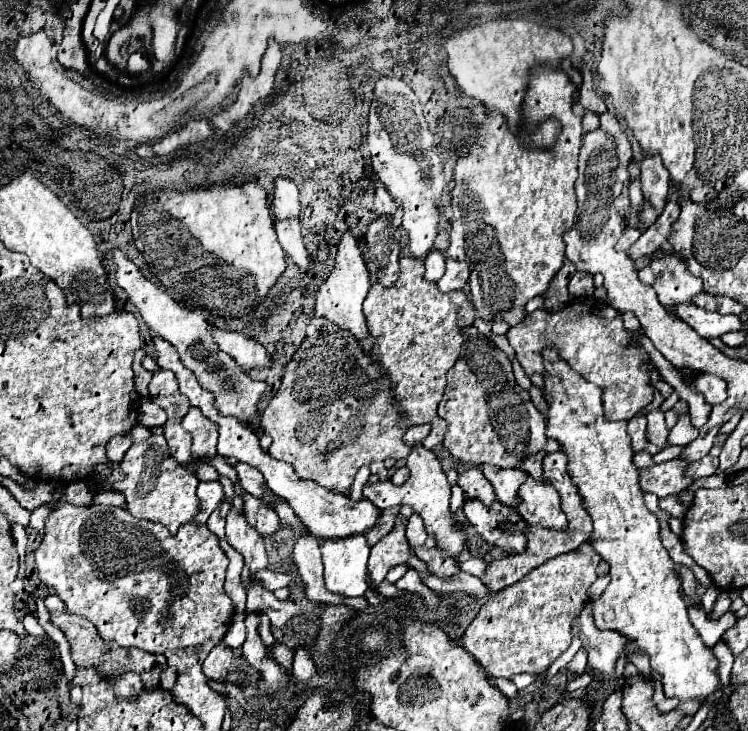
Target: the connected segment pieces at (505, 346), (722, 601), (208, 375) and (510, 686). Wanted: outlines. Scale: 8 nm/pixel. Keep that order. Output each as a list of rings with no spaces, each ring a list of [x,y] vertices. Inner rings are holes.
[[[491,334],[491,340],[495,342],[495,346],[497,346],[499,350],[503,350],[503,352],[507,354],[509,362],[513,362],[513,360],[515,360],[515,352],[513,352],[513,348],[511,348],[511,344],[507,342],[507,338],[505,338],[505,336],[495,336],[495,334]]]
[[[723,592],[723,594],[717,598],[717,602],[715,602],[715,608],[713,608],[713,618],[717,620],[721,614],[725,614],[725,612],[729,610],[729,606],[731,606],[729,594],[727,594],[727,592]]]
[[[113,250],[113,260],[117,264],[117,284],[127,292],[129,300],[139,310],[139,314],[145,320],[145,324],[149,326],[151,334],[167,340],[169,344],[173,344],[177,348],[185,368],[189,368],[197,376],[199,384],[205,390],[213,392],[217,410],[221,410],[225,416],[237,418],[243,424],[251,424],[259,416],[259,400],[261,400],[267,384],[253,380],[247,372],[243,372],[243,368],[237,362],[233,362],[231,356],[227,356],[225,352],[221,352],[217,348],[217,342],[213,340],[213,334],[211,334],[211,326],[209,326],[209,322],[205,322],[203,316],[187,312],[165,290],[151,284],[139,272],[139,268],[129,258],[125,258],[125,254],[121,250]]]
[[[495,680],[495,686],[509,698],[509,700],[517,700],[519,698],[519,690],[515,688],[515,684],[511,680]]]

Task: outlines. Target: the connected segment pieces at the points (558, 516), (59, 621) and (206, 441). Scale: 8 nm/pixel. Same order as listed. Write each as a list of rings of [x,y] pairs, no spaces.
[[[529,476],[529,480],[521,484],[519,496],[521,496],[521,506],[517,508],[517,512],[523,516],[527,524],[537,524],[541,528],[557,528],[557,530],[565,528],[567,518],[561,512],[559,494],[551,484],[547,484],[545,480],[537,482]]]
[[[55,612],[55,614],[51,614],[51,622],[65,632],[65,636],[71,644],[73,662],[79,668],[97,668],[101,672],[101,676],[105,676],[107,680],[115,680],[117,676],[123,676],[125,672],[139,672],[139,676],[143,678],[145,688],[159,688],[159,674],[167,668],[165,656],[141,652],[137,648],[121,648],[113,642],[105,642],[105,640],[101,640],[97,628],[89,620],[85,620],[81,616],[75,616],[75,614]]]
[[[189,408],[183,416],[181,426],[191,434],[191,452],[201,460],[211,460],[217,456],[217,424],[203,416],[199,408]]]

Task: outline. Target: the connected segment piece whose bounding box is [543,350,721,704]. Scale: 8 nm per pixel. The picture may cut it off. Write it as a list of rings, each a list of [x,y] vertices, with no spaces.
[[[543,350],[545,358],[545,400],[549,404],[547,412],[547,436],[559,440],[563,452],[569,458],[567,472],[573,478],[579,494],[583,496],[583,506],[593,518],[593,536],[591,544],[595,552],[611,566],[609,586],[599,600],[593,602],[593,618],[597,628],[617,630],[623,636],[629,636],[637,648],[649,656],[651,672],[659,674],[663,692],[667,698],[677,698],[679,702],[693,698],[701,704],[709,704],[709,698],[719,690],[719,660],[713,656],[693,628],[687,612],[687,604],[681,596],[681,578],[677,574],[677,564],[669,558],[667,550],[659,540],[659,522],[643,502],[643,490],[639,488],[639,472],[633,464],[633,450],[627,436],[627,422],[609,422],[603,416],[601,388],[593,382],[587,382],[583,376],[573,372],[567,362],[563,362],[555,350]]]

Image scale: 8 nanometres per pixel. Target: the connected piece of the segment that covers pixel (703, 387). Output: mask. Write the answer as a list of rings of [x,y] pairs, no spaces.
[[[677,368],[677,372],[681,374],[681,378],[685,380],[687,386],[691,386],[695,392],[705,396],[707,404],[715,406],[727,398],[727,384],[723,378],[709,376],[709,374],[693,374],[693,372],[679,370],[679,368]]]

